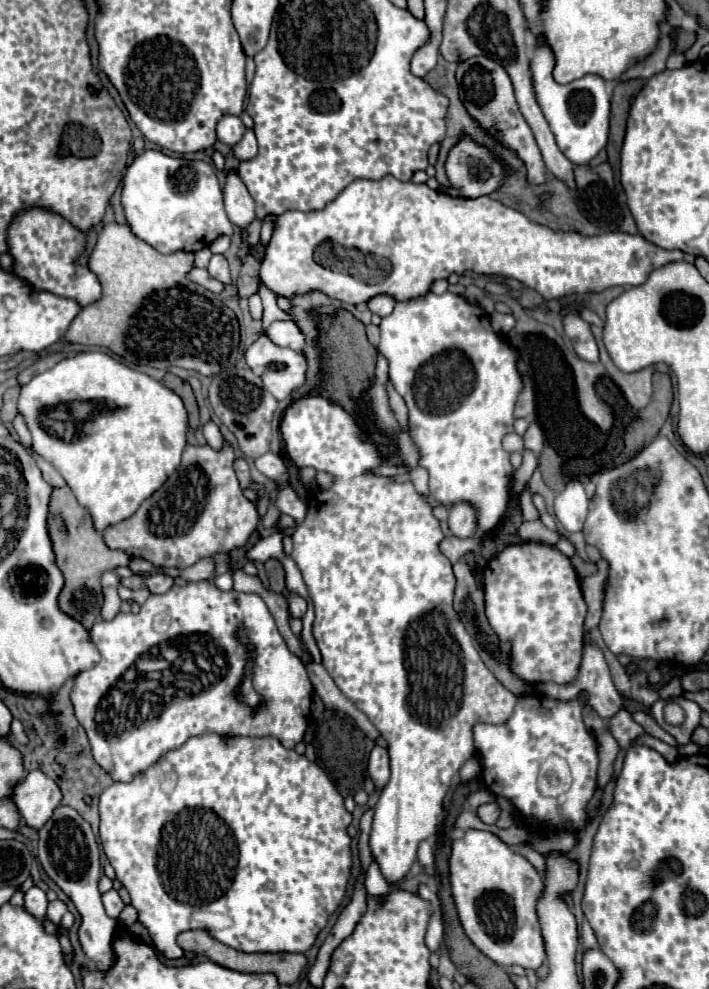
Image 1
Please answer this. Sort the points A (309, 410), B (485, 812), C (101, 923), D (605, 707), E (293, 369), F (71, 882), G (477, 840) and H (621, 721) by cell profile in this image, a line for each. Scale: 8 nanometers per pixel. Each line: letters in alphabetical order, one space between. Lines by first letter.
A
B
C F
D
E
G
H

